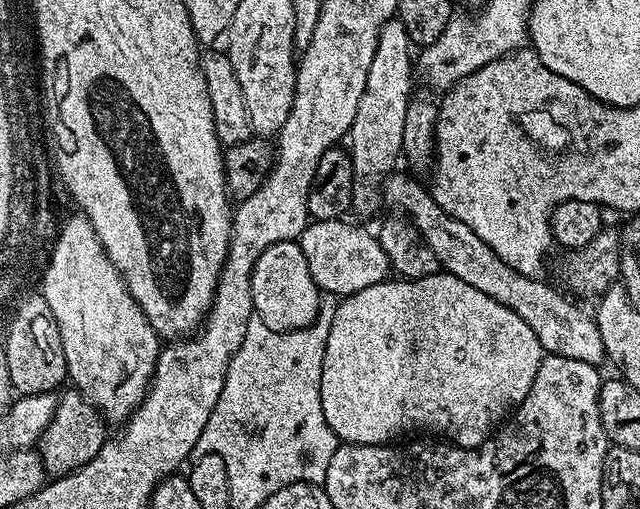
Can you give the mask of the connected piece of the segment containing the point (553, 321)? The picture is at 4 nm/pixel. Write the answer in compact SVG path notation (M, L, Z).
M396 171L391 174L390 177L387 178L386 181L383 182L383 200L389 206L392 205L392 210L398 211L400 214L406 215L411 224L414 225L416 231L419 233L419 240L423 242L424 245L427 246L429 251L433 251L433 255L437 255L437 259L439 260L439 267L442 272L448 273L449 275L453 275L457 279L461 279L464 283L469 283L469 287L477 287L477 291L485 291L485 295L489 295L489 299L497 299L497 303L501 303L505 307L509 307L513 312L517 315L521 315L521 319L525 319L525 323L529 323L529 327L533 327L533 335L537 335L537 339L541 343L541 347L543 348L544 354L550 355L552 357L564 357L565 359L581 359L581 363L583 365L593 365L596 367L602 366L605 361L605 354L603 352L603 343L601 341L601 331L597 331L597 323L595 322L594 316L590 312L582 313L581 310L578 309L577 306L574 305L576 302L574 300L566 301L565 298L561 297L555 290L550 289L549 286L545 285L541 279L536 279L533 277L527 277L524 273L518 273L517 271L513 271L506 263L504 263L499 256L497 255L497 251L493 251L491 247L489 247L489 243L485 243L485 239L481 239L478 235L473 231L473 227L469 227L466 225L463 220L457 216L454 212L448 211L446 209L442 209L437 202L435 202L434 192L430 188L427 189L425 186L421 185L419 182L414 181L417 180L414 176L408 175L406 177L402 171Z

